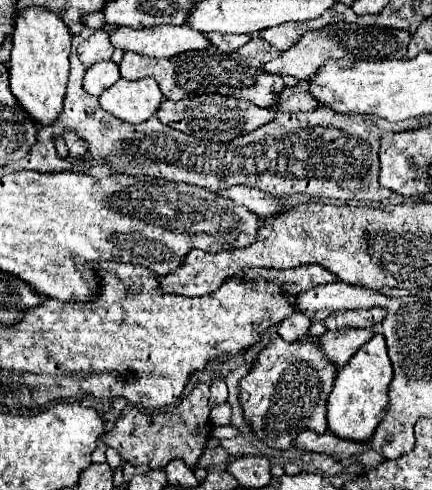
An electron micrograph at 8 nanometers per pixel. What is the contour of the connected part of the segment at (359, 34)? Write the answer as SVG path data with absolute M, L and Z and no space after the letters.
M328 24L328 28L310 30L302 36L302 44L294 44L286 52L282 52L276 60L270 60L264 68L270 74L278 76L294 76L296 80L308 80L324 60L340 60L340 58L352 58L352 60L390 60L390 58L406 58L406 46L410 42L410 34L404 30L392 30L392 28L364 28L358 24Z

